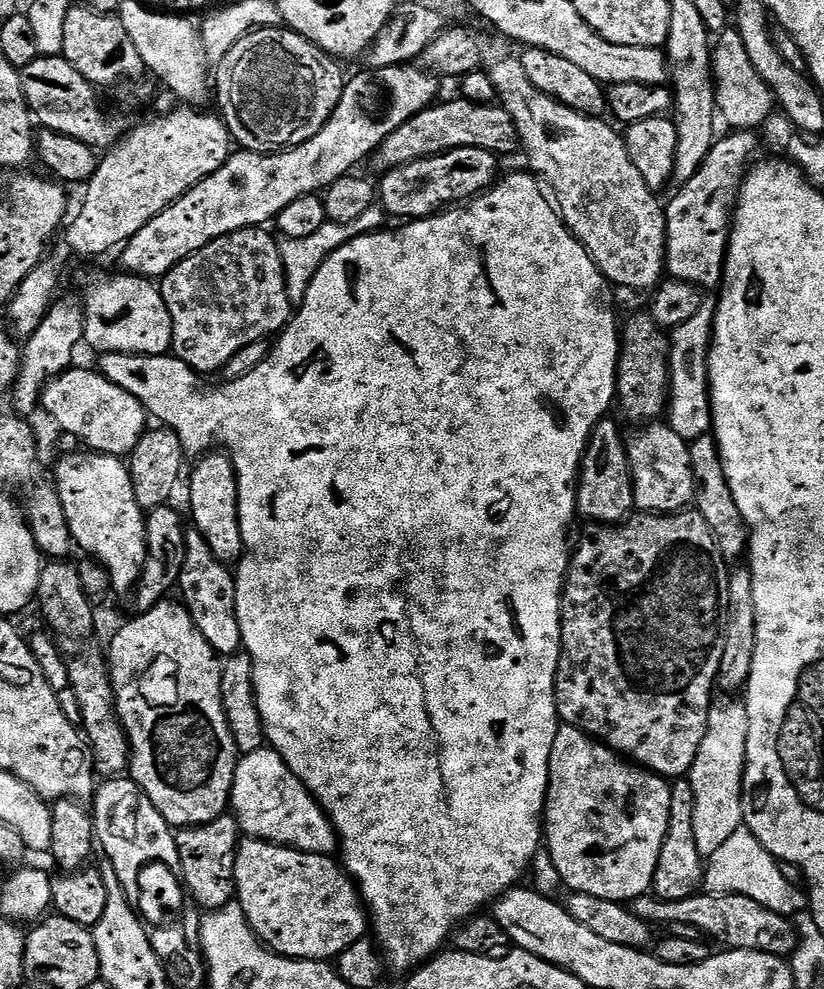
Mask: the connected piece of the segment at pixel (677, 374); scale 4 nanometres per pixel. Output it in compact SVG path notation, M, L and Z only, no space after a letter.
M712 302L701 303L698 314L671 329L668 370L670 373L670 403L666 409L666 423L689 442L709 435L712 430L712 391L708 385L708 348L712 344L712 323L716 306Z

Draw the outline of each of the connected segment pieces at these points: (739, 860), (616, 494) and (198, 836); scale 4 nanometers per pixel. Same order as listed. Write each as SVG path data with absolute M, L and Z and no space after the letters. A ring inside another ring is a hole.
M741 826L737 832L730 834L728 841L718 846L718 850L714 850L712 856L707 857L702 888L715 896L742 894L746 898L754 898L754 902L762 902L762 906L774 910L774 914L792 918L797 912L805 911L806 896L788 881L783 870L781 861L770 855L752 832Z
M612 418L598 422L588 439L588 448L580 463L576 482L576 511L585 521L619 526L633 515L636 503L632 493L632 468L628 465L628 445L625 433L620 433Z
M225 814L197 828L185 828L176 832L176 846L180 849L180 875L183 887L191 903L205 913L216 912L222 906L233 903L236 894L236 850L242 833L236 818Z

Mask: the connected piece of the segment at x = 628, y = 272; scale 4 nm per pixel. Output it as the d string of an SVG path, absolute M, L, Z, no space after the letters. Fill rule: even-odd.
M515 55L498 57L492 65L487 65L486 71L490 82L494 82L496 87L496 100L516 124L522 152L528 155L527 167L546 185L560 217L564 219L564 225L578 242L582 242L600 273L617 289L633 288L636 292L645 293L655 289L666 276L665 205L662 200L660 204L656 197L659 195L653 188L646 186L642 174L638 174L634 162L630 162L623 135L619 131L616 133L617 129L607 119L588 116L585 112L559 104L554 98L542 94L542 90L535 88L530 78L526 78L526 70Z

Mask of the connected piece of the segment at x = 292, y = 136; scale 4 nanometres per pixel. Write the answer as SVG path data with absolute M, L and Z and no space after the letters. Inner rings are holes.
M277 26L275 28L257 28L256 31L246 34L246 38L242 38L238 42L238 46L234 46L234 50L230 50L230 54L226 54L226 58L222 58L222 62L215 65L214 72L214 96L216 92L216 100L220 103L218 115L228 128L228 132L232 135L233 141L241 149L258 152L261 154L271 154L274 152L283 152L290 148L297 148L300 144L305 144L310 138L314 138L314 134L318 134L318 130L322 130L322 126L326 126L326 122L330 118L330 114L334 114L334 110L338 106L338 102L342 98L342 90L346 83L346 75L342 69L341 61L335 56L329 56L319 48L317 44L312 44L305 36L299 36L297 32L292 31L287 26Z

